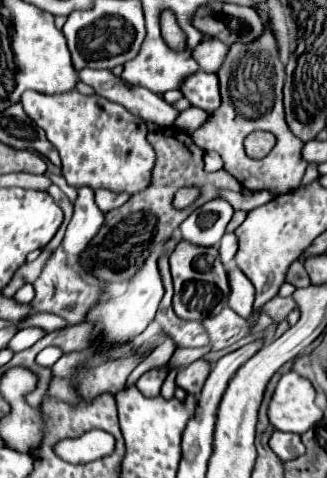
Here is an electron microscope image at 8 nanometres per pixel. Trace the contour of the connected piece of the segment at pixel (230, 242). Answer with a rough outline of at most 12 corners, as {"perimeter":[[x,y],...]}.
{"perimeter":[[226,232],[219,243],[219,255],[225,267],[233,267],[238,250],[234,233]]}

